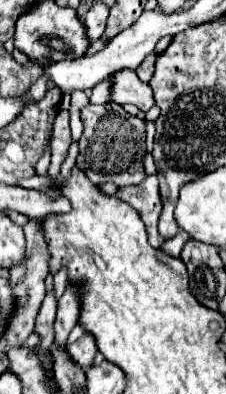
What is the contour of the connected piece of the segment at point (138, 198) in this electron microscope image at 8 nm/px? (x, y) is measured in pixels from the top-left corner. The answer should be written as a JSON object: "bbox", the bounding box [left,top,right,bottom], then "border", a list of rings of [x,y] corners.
{"bbox":[116,175,164,249],"border":[[[148,175],[140,185],[132,185],[132,187],[120,187],[116,193],[118,199],[122,199],[124,203],[128,203],[130,207],[134,207],[148,231],[150,243],[160,249],[160,245],[164,243],[164,239],[158,235],[156,223],[162,211],[162,203],[160,203],[160,195],[158,195],[158,177],[156,175]]]}

